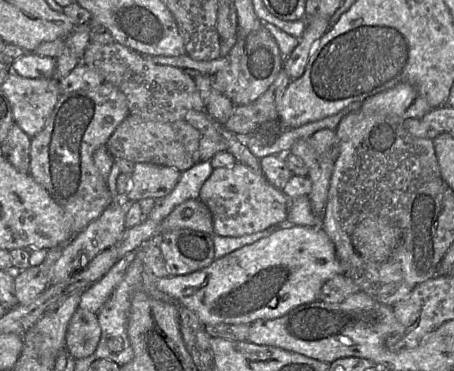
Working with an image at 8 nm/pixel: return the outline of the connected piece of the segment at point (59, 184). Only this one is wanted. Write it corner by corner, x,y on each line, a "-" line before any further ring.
111,83
63,94
43,130
31,139
30,172
64,210
71,221
72,237
98,218
111,204
112,196
94,164
93,154
129,115
125,94

